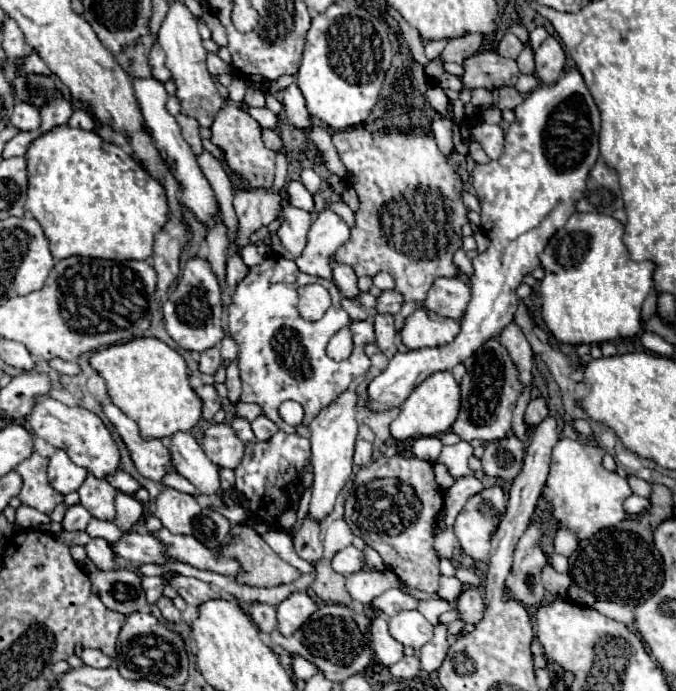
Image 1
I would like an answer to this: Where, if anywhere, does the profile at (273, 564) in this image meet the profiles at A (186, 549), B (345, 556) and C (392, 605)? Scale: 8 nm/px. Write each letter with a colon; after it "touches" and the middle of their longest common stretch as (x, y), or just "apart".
A: touches (233, 559)
B: apart
C: apart

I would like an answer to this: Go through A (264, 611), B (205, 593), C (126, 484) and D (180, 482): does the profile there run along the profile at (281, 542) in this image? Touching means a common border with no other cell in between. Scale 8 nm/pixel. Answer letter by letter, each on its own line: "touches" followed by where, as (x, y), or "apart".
A: apart
B: apart
C: apart
D: apart

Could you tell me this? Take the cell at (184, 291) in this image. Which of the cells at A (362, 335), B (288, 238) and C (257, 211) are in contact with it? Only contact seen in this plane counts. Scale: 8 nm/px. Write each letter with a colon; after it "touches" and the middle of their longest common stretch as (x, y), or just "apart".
A: touches (225, 319)
B: apart
C: apart

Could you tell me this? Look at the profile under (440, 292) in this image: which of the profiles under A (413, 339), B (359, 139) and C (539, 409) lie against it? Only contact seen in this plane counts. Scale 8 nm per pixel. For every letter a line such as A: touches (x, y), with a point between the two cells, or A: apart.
A: touches (439, 314)
B: touches (432, 283)
C: apart

